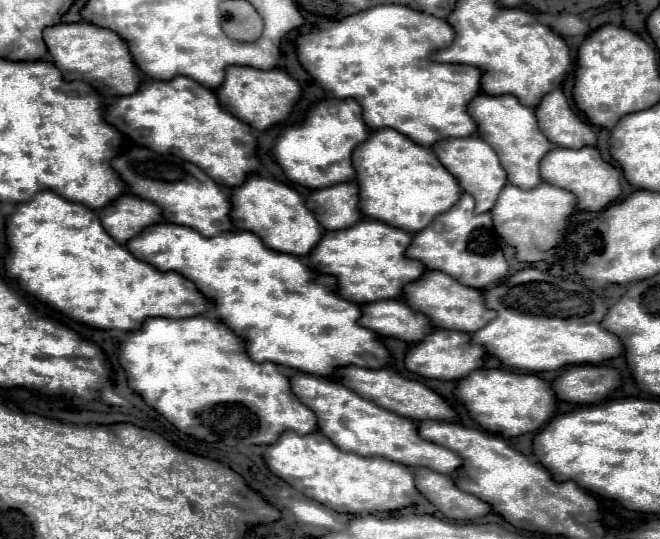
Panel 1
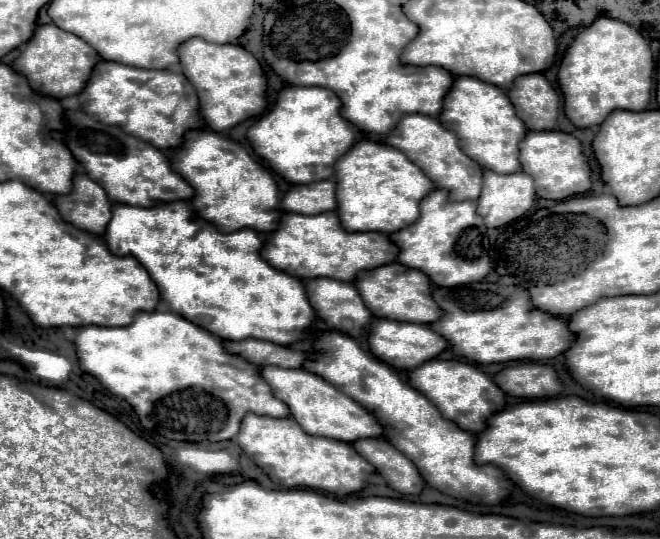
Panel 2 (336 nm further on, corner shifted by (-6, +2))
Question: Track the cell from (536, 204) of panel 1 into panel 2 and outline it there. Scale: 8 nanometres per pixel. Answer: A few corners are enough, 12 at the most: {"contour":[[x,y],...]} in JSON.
{"contour":[[483,171],[477,213],[487,227],[523,217],[533,205],[525,173]]}

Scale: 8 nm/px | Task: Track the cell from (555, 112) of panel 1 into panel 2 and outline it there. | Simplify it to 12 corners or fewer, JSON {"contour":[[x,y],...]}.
{"contour":[[541,73],[507,97],[527,129],[555,129],[559,95]]}

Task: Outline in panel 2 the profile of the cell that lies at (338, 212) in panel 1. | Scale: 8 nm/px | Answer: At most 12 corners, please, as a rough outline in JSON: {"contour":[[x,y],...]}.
{"contour":[[333,181],[293,185],[283,211],[325,213],[335,207]]}

